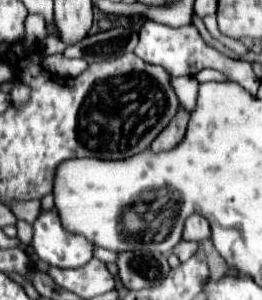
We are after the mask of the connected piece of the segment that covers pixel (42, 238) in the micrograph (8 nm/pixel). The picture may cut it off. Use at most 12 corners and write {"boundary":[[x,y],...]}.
{"boundary":[[55,210],[33,222],[33,252],[57,268],[79,268],[93,244],[63,228]]}

